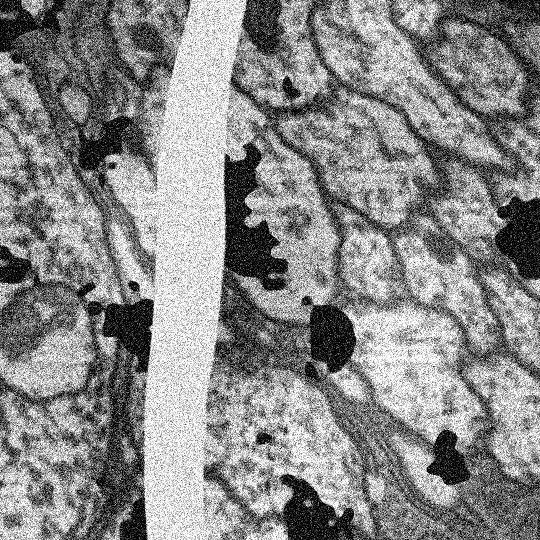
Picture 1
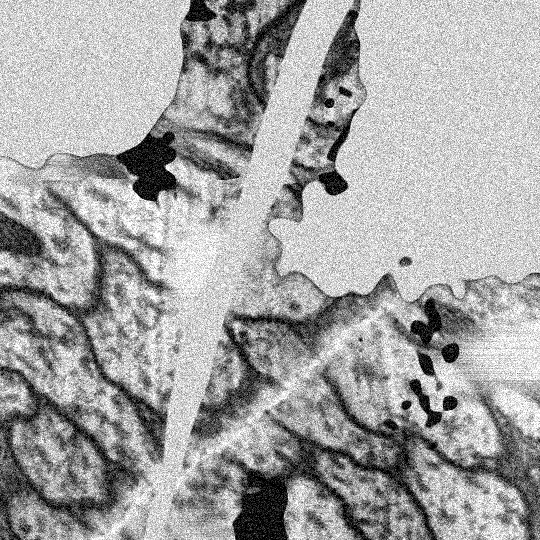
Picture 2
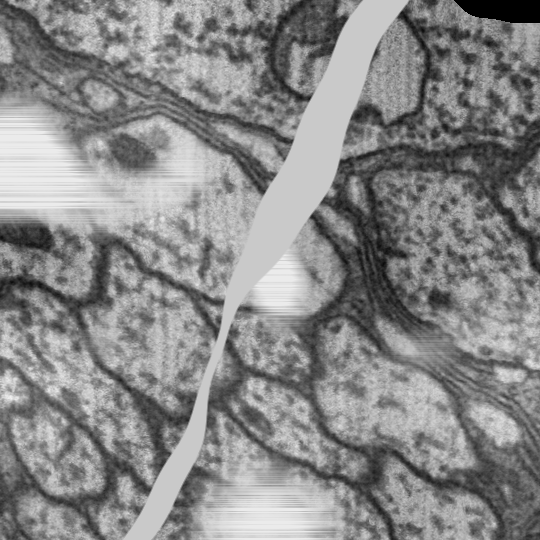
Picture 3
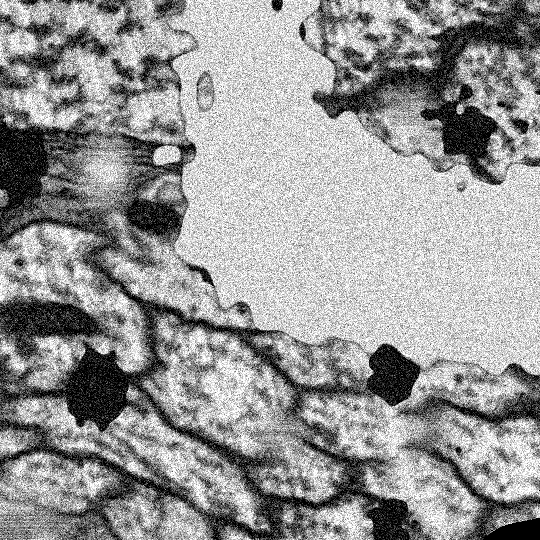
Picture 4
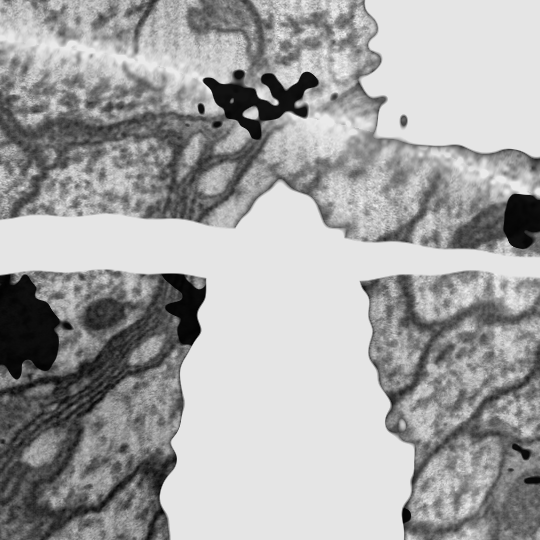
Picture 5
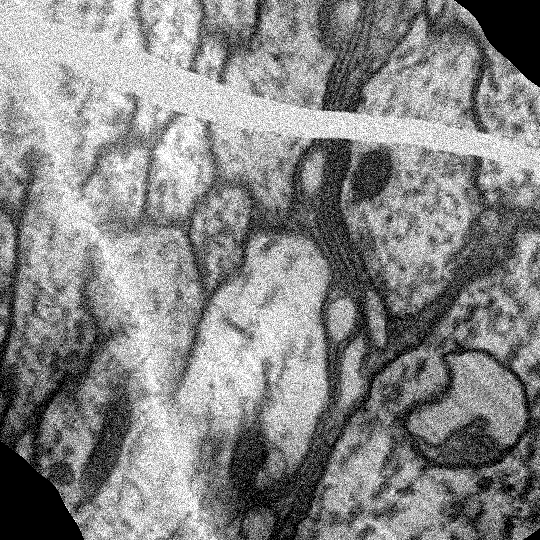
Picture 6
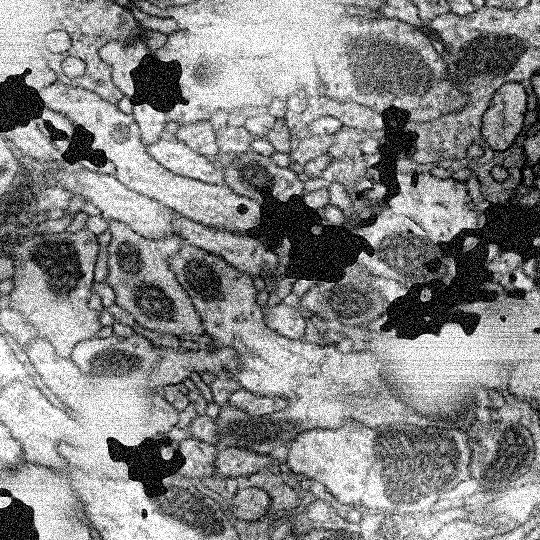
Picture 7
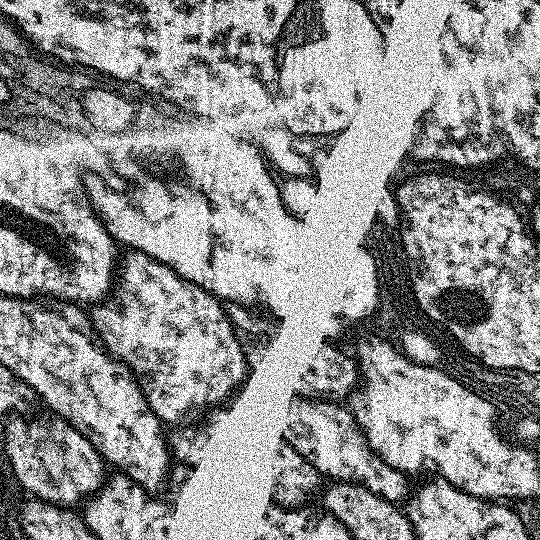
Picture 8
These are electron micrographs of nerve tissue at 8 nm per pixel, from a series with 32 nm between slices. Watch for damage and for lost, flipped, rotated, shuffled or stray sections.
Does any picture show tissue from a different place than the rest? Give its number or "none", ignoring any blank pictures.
7

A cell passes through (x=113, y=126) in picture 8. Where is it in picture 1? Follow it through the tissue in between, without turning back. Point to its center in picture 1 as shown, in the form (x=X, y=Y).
(x=76, y=101)

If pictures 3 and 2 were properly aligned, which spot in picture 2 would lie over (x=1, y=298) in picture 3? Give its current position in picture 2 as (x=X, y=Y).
(x=10, y=310)

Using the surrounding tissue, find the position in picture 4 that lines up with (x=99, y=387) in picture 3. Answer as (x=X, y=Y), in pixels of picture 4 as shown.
(x=175, y=448)

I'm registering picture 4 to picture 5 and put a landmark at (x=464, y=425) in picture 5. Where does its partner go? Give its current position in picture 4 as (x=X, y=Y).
(x=138, y=481)

